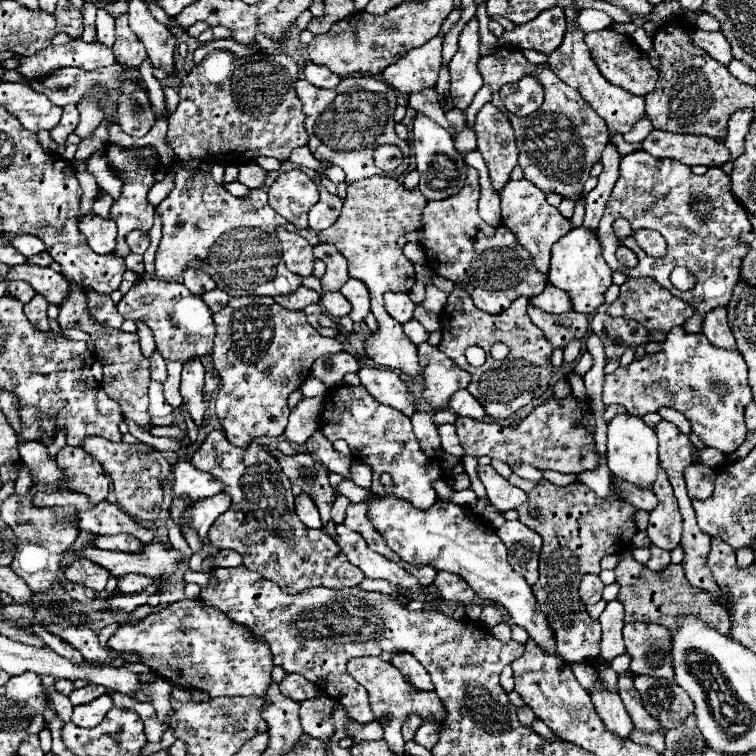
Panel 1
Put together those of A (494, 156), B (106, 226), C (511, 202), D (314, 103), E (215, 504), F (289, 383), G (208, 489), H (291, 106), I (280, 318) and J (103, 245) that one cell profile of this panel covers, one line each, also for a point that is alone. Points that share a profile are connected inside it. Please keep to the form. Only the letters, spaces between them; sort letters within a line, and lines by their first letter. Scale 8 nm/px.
A
B J
C
D
E
F I
G
H

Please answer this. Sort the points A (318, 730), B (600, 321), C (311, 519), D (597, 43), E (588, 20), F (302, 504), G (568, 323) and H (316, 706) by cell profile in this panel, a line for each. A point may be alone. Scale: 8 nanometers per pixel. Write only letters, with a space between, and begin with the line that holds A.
A H
B
C F
D
E
G

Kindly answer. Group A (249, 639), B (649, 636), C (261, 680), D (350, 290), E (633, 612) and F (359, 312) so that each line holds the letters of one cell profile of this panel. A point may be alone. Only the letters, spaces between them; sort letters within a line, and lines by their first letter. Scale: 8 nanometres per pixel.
A C
B
D F
E

